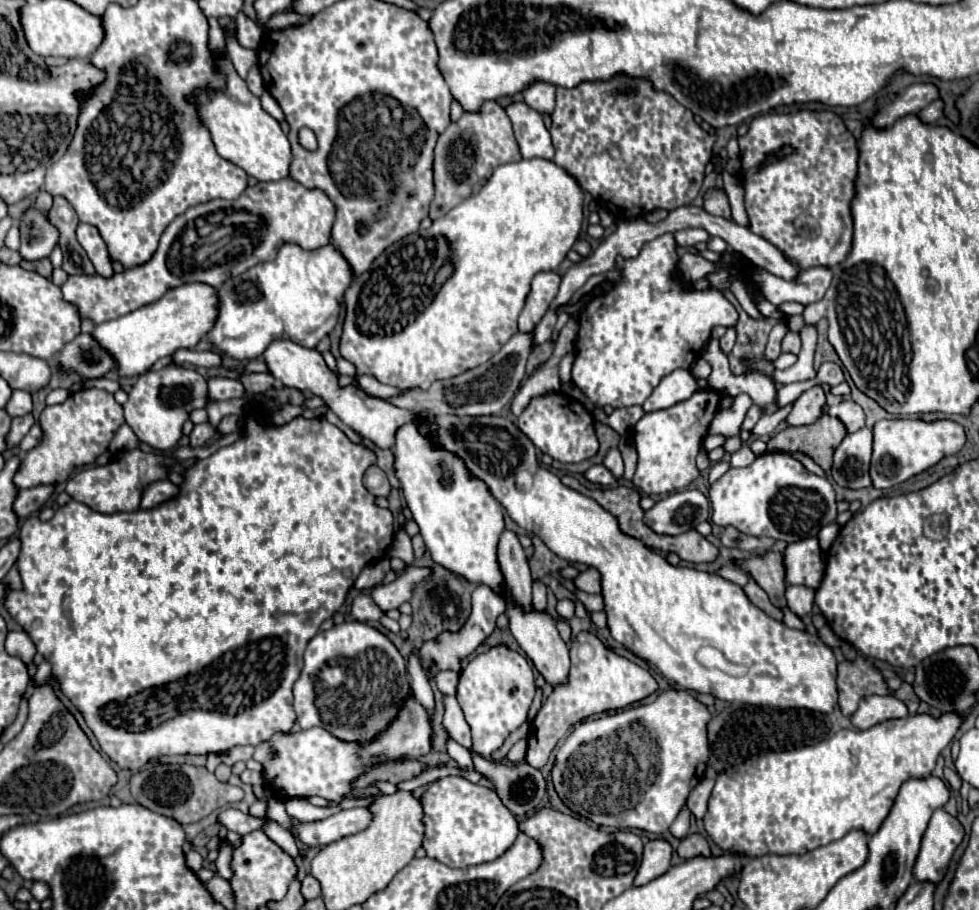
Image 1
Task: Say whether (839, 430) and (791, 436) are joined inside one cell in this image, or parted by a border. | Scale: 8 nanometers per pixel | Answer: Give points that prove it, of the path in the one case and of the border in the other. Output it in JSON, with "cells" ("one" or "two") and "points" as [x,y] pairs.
{"cells":"one","points":[[831,441]]}

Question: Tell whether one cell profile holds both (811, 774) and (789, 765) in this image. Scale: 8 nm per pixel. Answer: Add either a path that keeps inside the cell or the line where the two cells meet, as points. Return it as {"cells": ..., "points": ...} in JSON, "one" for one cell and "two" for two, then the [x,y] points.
{"cells":"one","points":[[800,768]]}

